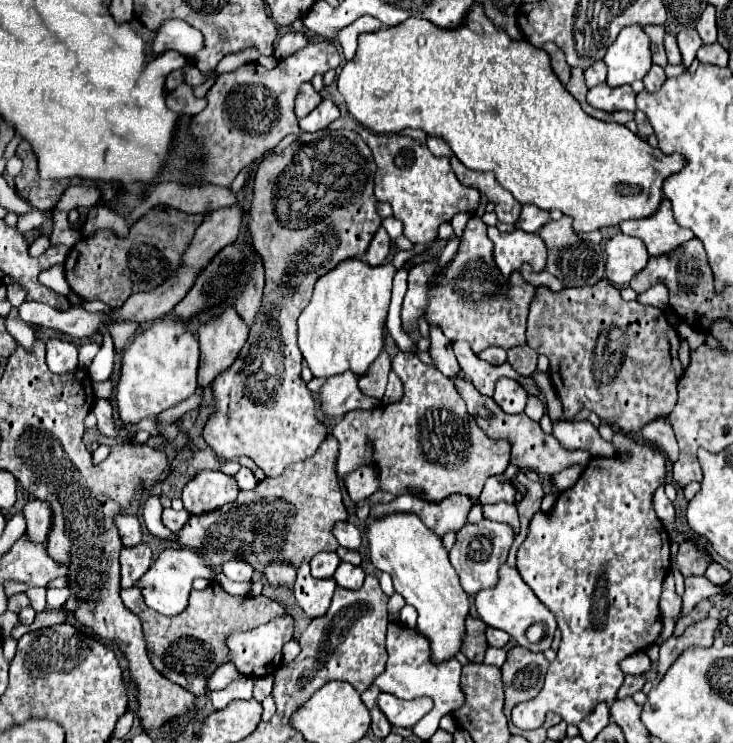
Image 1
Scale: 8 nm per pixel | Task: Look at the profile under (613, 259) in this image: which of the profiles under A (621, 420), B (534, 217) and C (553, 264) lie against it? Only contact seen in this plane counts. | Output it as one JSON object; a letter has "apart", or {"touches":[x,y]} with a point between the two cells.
{"A":{"touches":[611,283]},"B":"apart","C":{"touches":[605,263]}}

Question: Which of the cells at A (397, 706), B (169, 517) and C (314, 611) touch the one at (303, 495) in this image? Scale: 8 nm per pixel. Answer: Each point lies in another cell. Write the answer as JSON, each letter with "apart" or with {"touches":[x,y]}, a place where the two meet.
{"A":"apart","B":{"touches":[182,524]},"C":{"touches":[301,561]}}

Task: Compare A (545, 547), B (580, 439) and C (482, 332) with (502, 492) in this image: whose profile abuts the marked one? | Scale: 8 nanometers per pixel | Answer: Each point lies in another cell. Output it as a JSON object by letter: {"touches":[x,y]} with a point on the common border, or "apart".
{"A":"apart","B":"apart","C":"apart"}

